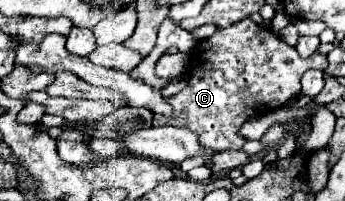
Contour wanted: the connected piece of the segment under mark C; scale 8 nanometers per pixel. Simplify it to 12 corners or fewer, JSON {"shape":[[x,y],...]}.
{"shape":[[245,18],[199,40],[173,118],[215,152],[299,96],[303,60]]}

